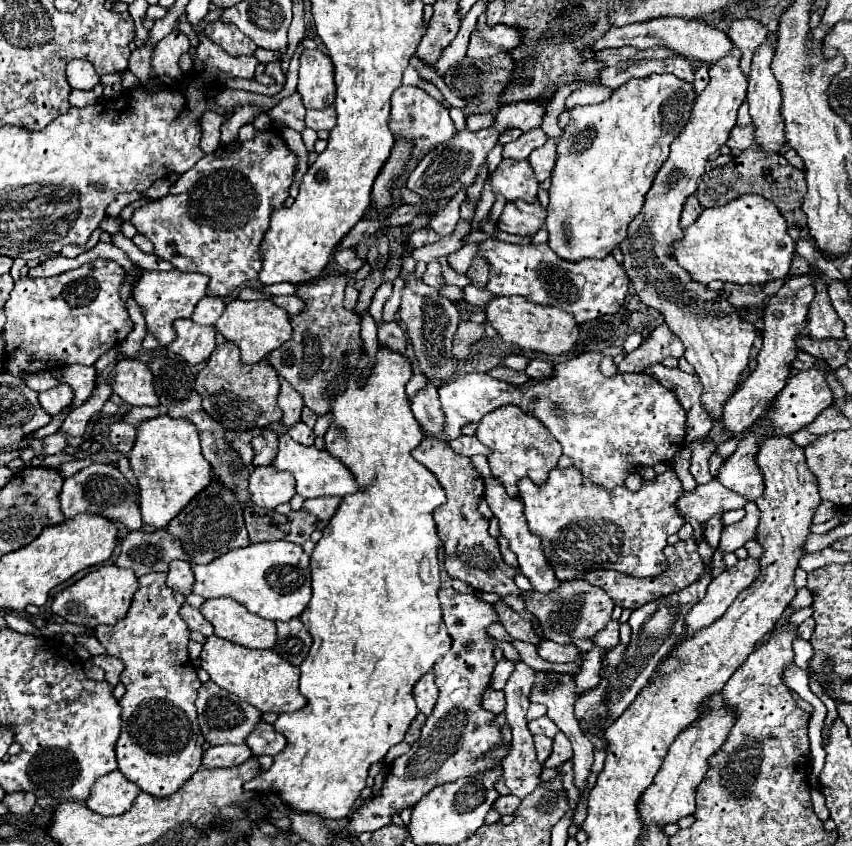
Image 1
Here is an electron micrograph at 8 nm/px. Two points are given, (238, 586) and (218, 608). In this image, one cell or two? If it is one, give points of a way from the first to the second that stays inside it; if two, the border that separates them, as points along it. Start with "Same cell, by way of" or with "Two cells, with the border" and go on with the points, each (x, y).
Two cells, with the border (205, 599), (233, 598), (242, 606), (245, 606), (248, 612), (266, 618), (266, 620), (274, 621)

